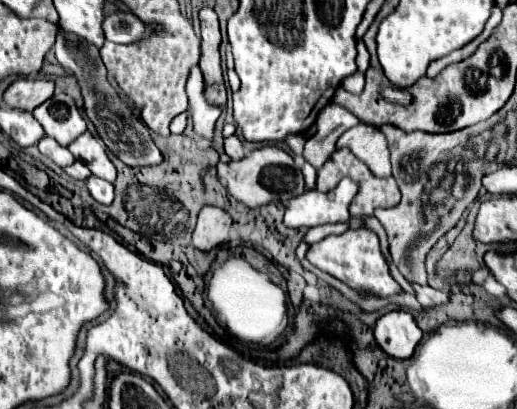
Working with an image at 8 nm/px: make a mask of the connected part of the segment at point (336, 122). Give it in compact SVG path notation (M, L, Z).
M328 103L316 119L316 135L312 135L304 145L304 159L314 167L320 169L324 165L324 157L334 151L336 139L350 127L358 125L356 117L348 113L344 107L336 103Z

